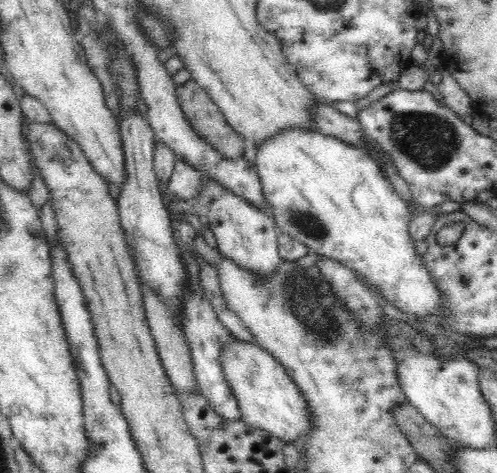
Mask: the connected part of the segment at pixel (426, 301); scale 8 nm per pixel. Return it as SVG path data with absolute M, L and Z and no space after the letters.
M286 128L256 146L255 166L262 183L264 201L275 220L279 233L305 244L310 252L327 256L351 268L361 278L380 291L382 299L414 319L436 318L441 325L443 300L435 287L430 271L414 247L408 224L414 215L398 196L391 180L379 164L369 157L366 147L346 144L317 130Z

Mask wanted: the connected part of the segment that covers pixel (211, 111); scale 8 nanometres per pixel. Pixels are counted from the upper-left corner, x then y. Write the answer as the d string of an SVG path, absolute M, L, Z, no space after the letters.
M188 80L175 87L175 93L186 119L204 141L208 141L226 159L243 156L246 140L229 126L216 103L201 86Z

